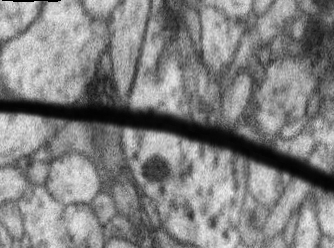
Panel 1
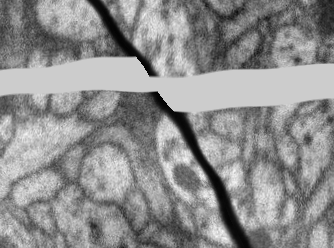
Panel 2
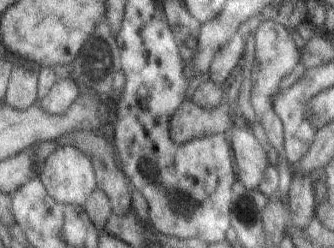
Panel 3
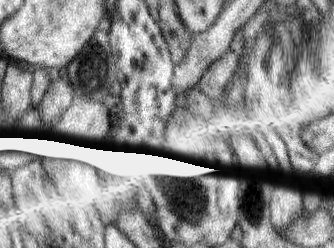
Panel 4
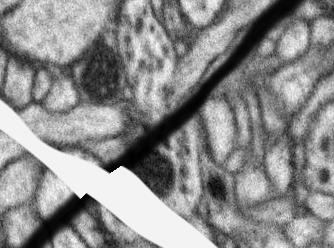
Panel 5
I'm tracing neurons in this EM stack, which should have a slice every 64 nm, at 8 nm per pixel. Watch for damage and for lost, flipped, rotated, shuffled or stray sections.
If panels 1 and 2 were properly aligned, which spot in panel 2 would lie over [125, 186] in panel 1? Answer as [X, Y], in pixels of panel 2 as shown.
[156, 187]

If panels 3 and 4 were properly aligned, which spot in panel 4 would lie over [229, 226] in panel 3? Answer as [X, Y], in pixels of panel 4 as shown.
[234, 227]

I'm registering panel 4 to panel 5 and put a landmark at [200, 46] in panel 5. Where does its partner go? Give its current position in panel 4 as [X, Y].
[198, 51]

